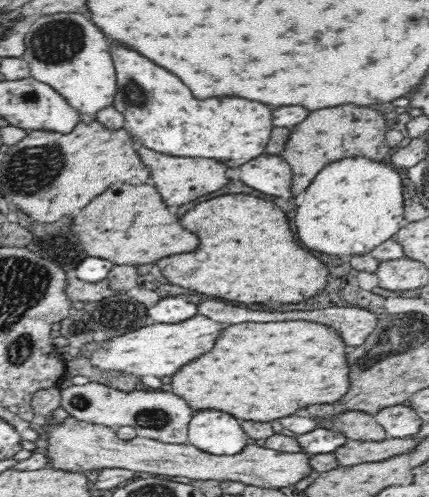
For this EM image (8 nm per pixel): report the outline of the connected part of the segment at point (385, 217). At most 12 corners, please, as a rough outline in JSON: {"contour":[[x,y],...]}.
{"contour":[[365,157],[323,168],[297,236],[365,256],[404,225],[399,170]]}

